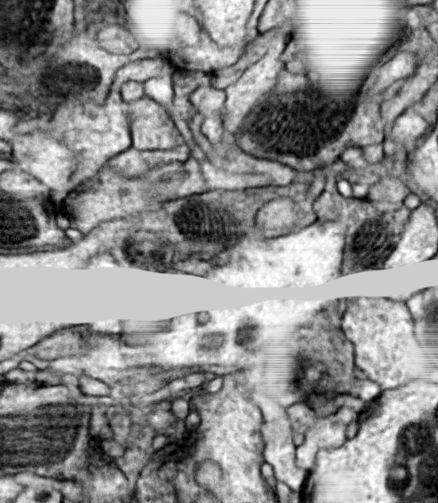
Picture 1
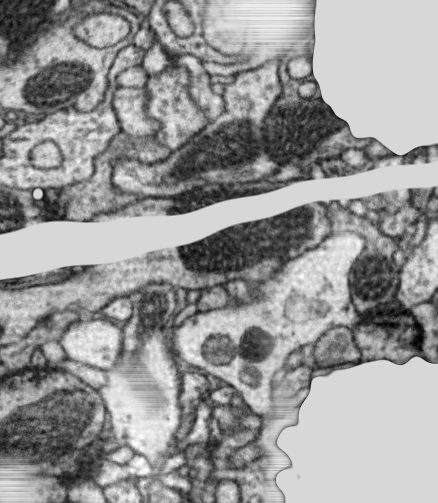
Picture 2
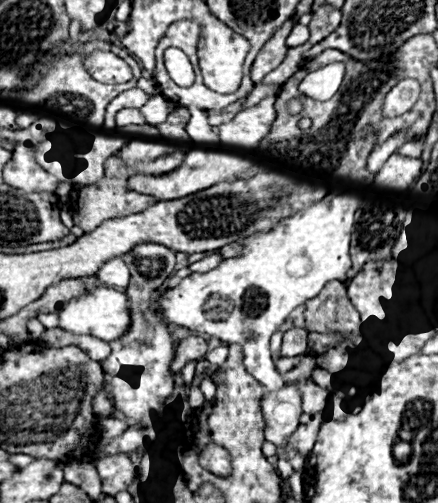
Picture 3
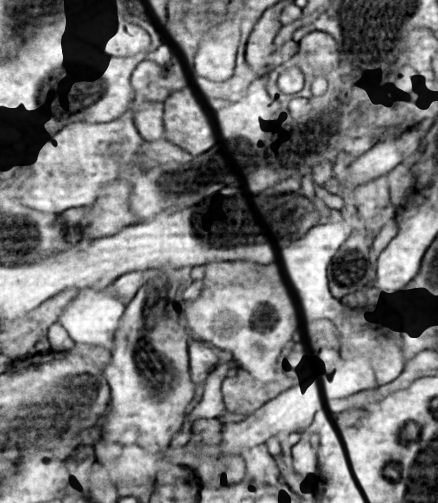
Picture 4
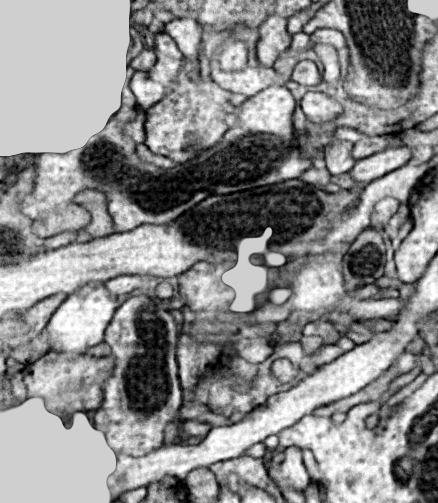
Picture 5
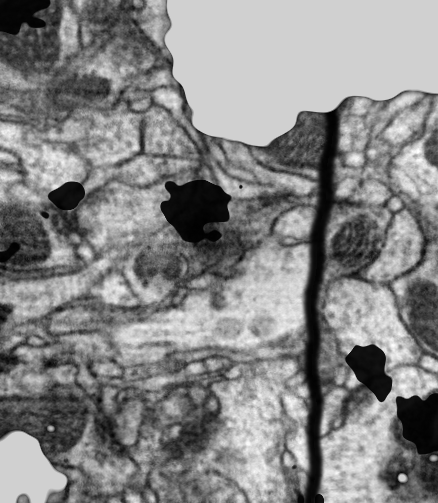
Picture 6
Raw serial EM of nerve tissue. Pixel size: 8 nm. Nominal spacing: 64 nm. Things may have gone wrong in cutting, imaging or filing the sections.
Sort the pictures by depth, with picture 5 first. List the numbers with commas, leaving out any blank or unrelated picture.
5, 4, 2, 3, 1, 6

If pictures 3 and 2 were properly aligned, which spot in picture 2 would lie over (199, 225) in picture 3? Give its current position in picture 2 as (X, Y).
(200, 253)

